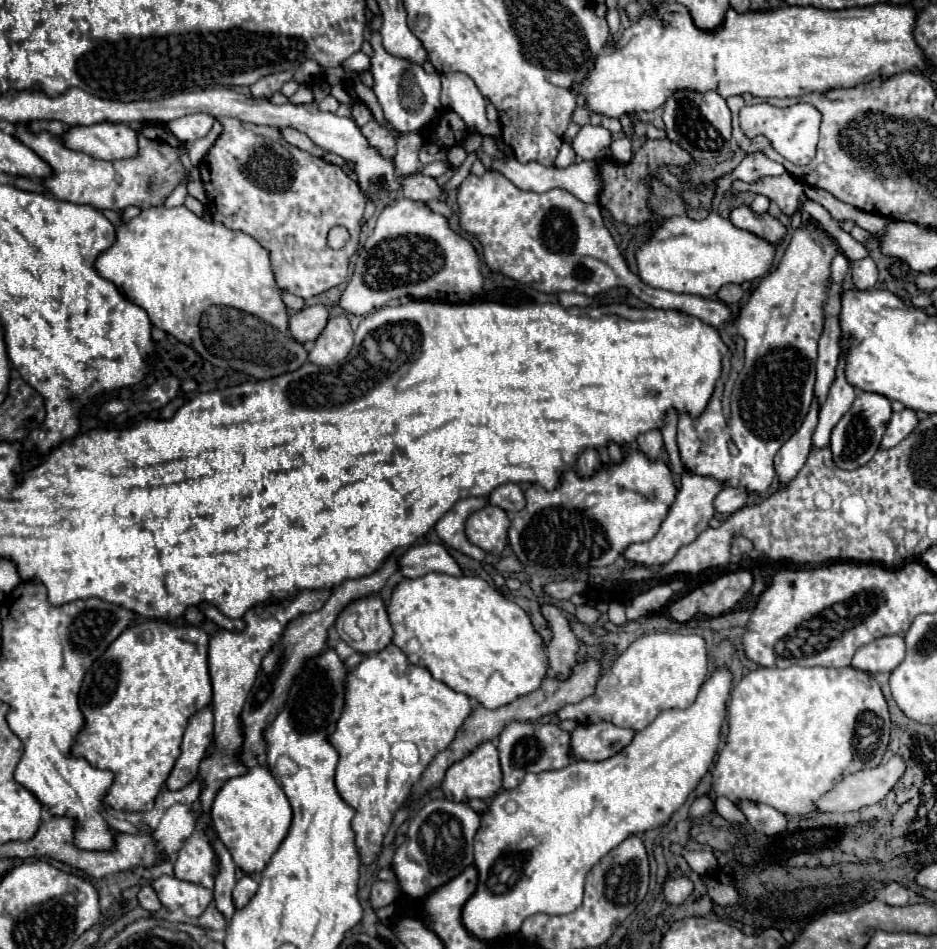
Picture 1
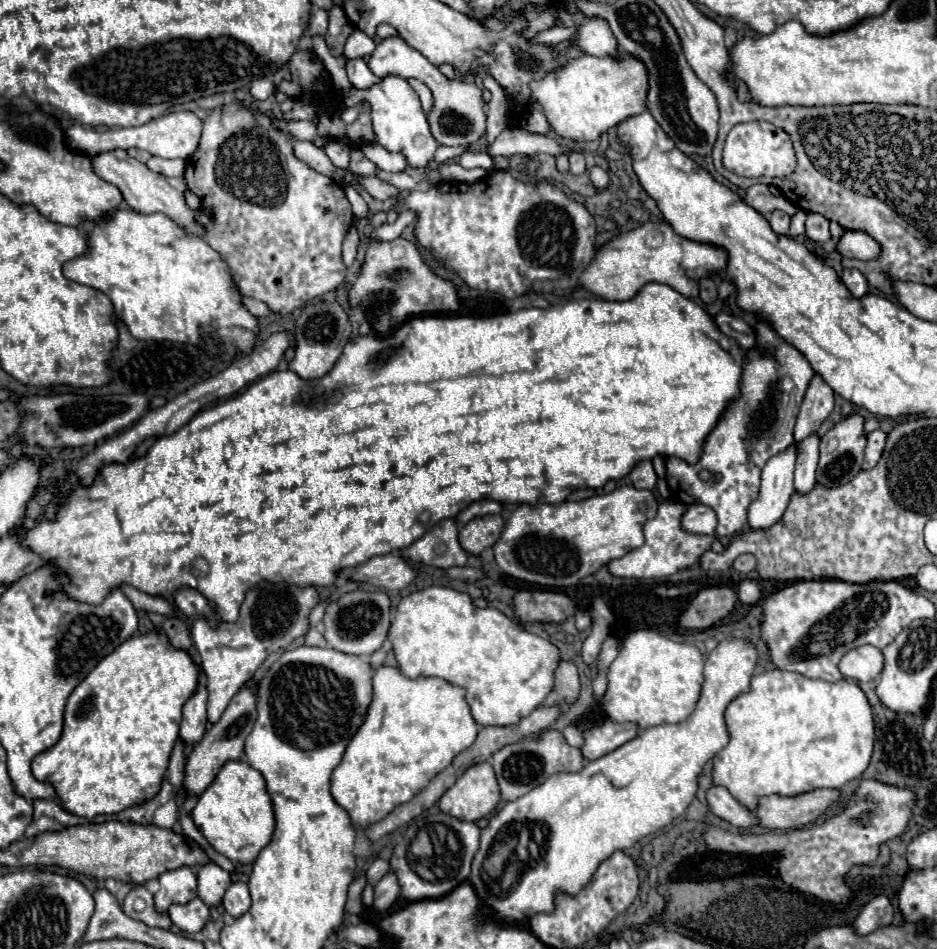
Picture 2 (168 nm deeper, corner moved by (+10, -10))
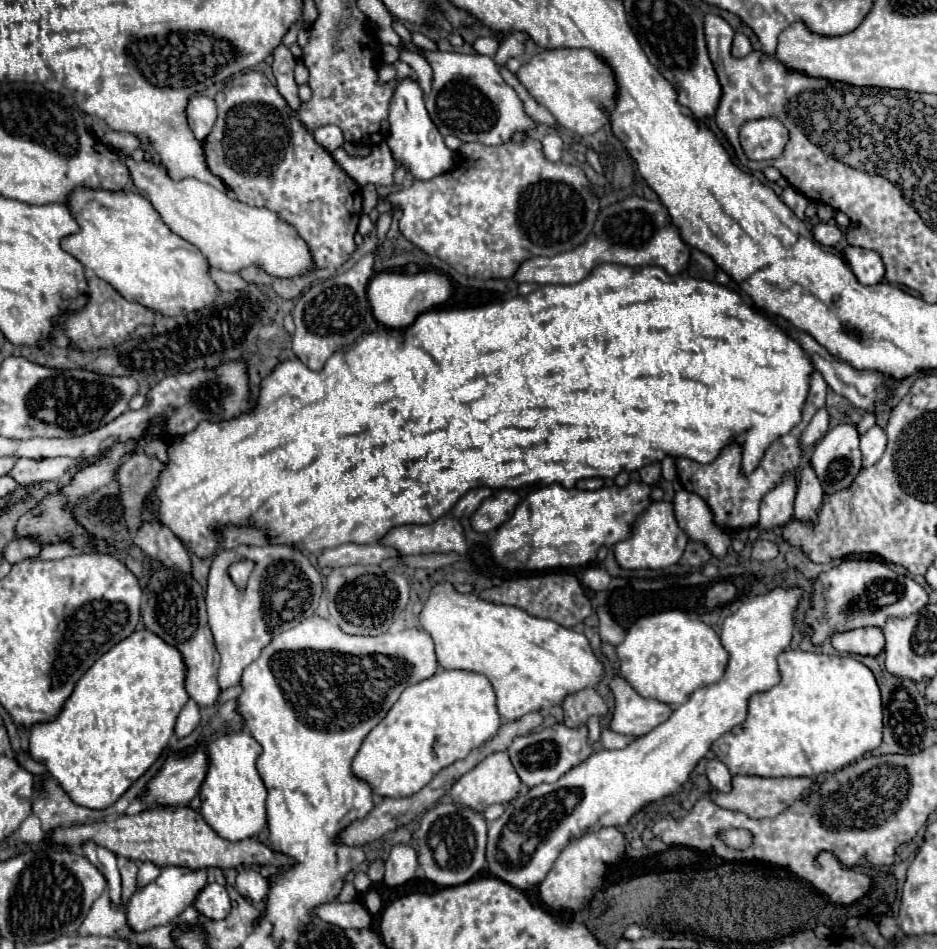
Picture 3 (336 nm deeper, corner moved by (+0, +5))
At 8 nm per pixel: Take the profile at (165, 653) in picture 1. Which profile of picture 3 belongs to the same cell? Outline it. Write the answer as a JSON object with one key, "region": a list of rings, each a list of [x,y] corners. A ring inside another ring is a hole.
{"region":[[[150,630],[134,632],[88,668],[54,720],[30,726],[28,752],[34,760],[48,768],[48,772],[78,806],[92,810],[108,808],[156,762],[160,752],[166,748],[170,736],[174,734],[176,718],[188,702],[184,678],[186,666],[176,648],[170,648]]]}

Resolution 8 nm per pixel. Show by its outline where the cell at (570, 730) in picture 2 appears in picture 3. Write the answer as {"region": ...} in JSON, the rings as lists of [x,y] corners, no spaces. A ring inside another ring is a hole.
{"region":[[[606,730],[606,732],[602,732],[602,736],[600,736],[600,742],[602,742],[602,746],[604,748],[624,748],[624,746],[628,746],[630,742],[634,742],[636,738],[632,738],[632,736],[622,736],[622,734],[616,734],[616,732],[612,732],[612,730]]]}

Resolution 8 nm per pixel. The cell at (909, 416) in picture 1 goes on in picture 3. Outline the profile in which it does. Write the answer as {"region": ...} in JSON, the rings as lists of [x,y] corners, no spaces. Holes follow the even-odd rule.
{"region":[[[880,426],[870,428],[860,438],[860,452],[862,452],[862,466],[872,466],[882,458],[882,452],[886,448],[886,432]]]}

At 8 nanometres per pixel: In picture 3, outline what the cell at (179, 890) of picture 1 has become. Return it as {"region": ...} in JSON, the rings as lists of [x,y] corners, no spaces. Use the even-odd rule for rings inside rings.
{"region":[[[208,884],[196,898],[194,906],[206,916],[206,918],[212,918],[212,920],[222,920],[228,916],[230,912],[230,896],[226,892],[224,886],[220,884]]]}

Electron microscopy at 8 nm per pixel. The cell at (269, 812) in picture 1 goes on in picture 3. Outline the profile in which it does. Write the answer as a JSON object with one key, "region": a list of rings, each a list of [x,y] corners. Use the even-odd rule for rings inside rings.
{"region":[[[246,730],[224,734],[206,746],[208,772],[198,794],[202,800],[200,810],[204,820],[226,840],[244,840],[250,836],[258,836],[258,832],[266,826],[266,786],[256,770],[256,758],[260,756],[260,752],[262,752],[262,746]]]}

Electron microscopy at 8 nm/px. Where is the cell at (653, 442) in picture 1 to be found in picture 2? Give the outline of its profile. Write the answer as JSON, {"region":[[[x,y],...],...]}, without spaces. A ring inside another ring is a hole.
{"region":[[[650,459],[640,461],[630,473],[630,481],[636,489],[654,489],[656,487],[656,473],[654,473],[652,461]]]}

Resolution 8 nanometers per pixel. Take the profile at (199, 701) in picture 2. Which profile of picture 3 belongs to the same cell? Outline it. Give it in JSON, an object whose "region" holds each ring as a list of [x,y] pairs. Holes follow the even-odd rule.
{"region":[[[162,566],[162,570],[154,570],[144,588],[142,620],[150,632],[180,650],[186,664],[186,692],[198,702],[198,706],[212,706],[220,694],[216,680],[220,656],[208,628],[202,586],[178,568]]]}

